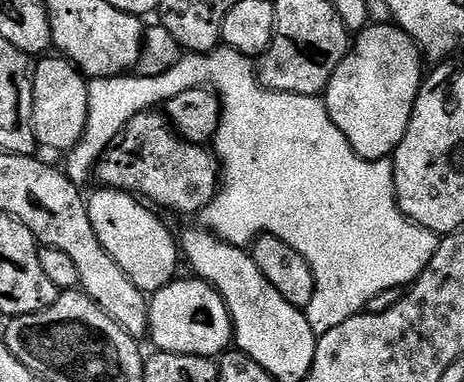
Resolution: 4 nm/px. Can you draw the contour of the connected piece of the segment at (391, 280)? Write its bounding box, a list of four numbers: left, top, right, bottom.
[65,45,440,336]

